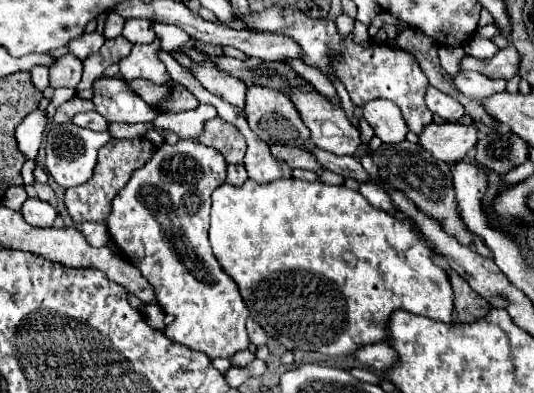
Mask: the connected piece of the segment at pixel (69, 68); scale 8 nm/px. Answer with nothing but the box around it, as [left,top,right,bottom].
[50,53,82,87]

